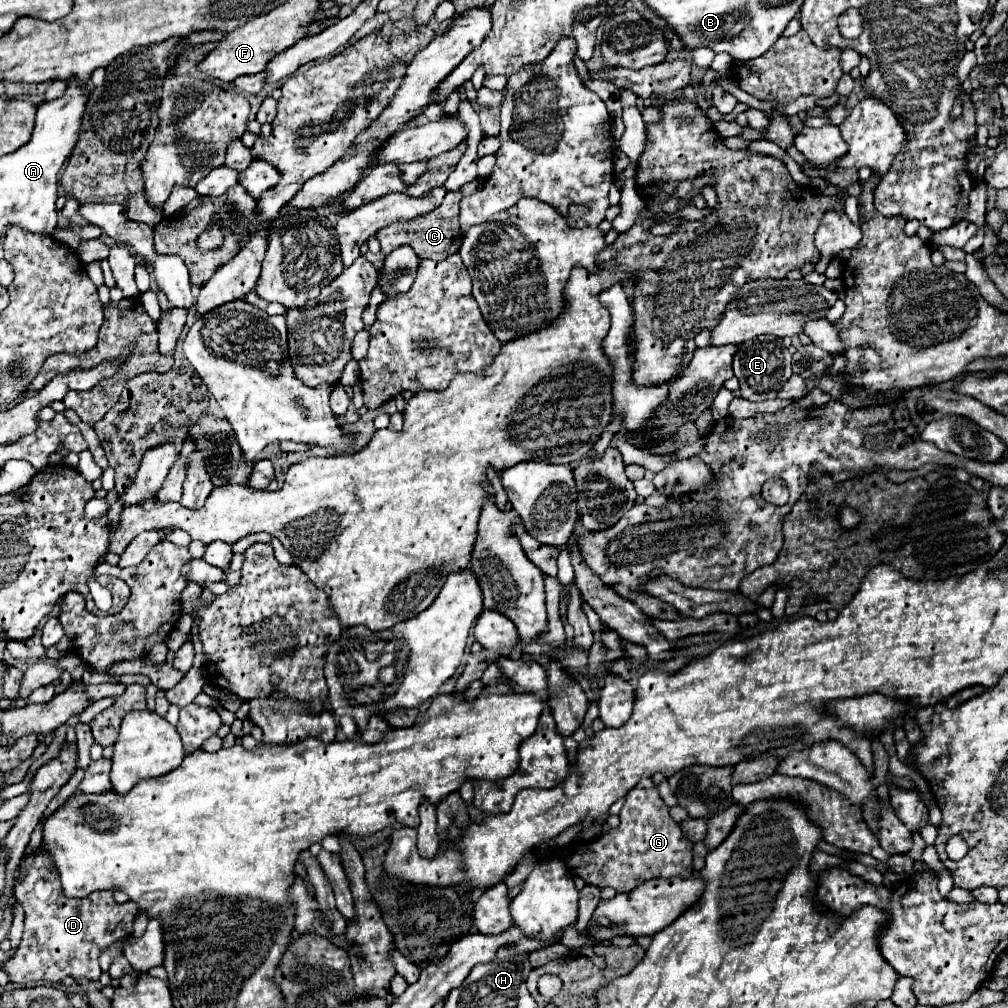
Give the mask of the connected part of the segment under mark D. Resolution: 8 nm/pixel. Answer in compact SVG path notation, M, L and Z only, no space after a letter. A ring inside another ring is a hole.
M26 864L16 868L16 880L14 880L16 890L12 888L12 892L16 894L14 898L22 904L26 914L24 936L20 948L4 964L2 970L8 974L10 982L14 984L28 984L38 980L56 984L66 976L98 980L102 974L98 956L112 942L128 938L132 934L134 918L140 914L138 904L134 902L118 904L112 898L112 892L108 890L90 894L90 900L66 898L58 872L52 870L52 866L48 866L48 870L32 868L28 876L24 868ZM20 878L28 878L28 880L20 880Z

